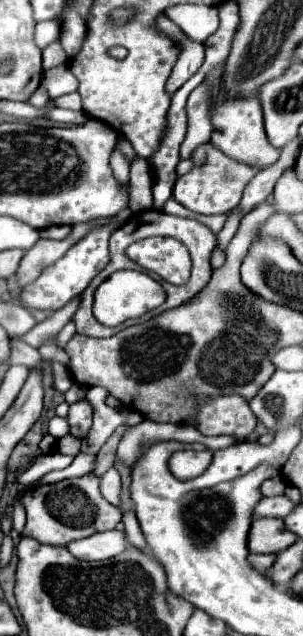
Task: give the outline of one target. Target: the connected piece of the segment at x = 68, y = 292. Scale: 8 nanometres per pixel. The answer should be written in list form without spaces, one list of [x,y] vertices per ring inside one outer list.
[[[124,208],[114,216],[112,223],[107,226],[98,225],[92,231],[88,231],[78,243],[74,243],[66,255],[56,261],[54,265],[46,267],[46,271],[28,287],[24,287],[22,291],[22,301],[34,309],[44,309],[44,311],[56,311],[60,307],[64,307],[72,297],[80,295],[88,283],[106,267],[106,263],[110,260],[109,238],[111,234],[125,223],[126,219],[132,216],[129,208]]]

